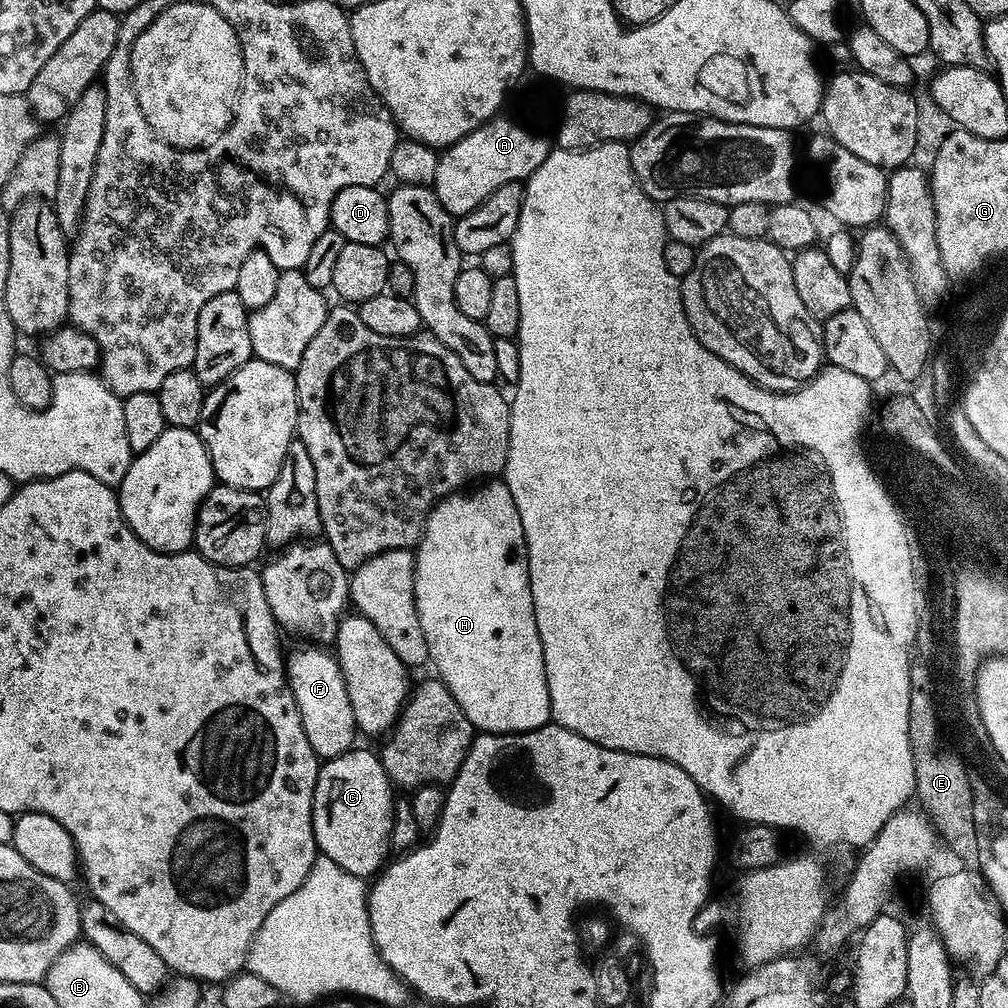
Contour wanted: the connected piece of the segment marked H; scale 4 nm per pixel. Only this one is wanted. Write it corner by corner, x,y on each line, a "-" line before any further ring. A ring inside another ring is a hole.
492,478
471,490
453,492
445,496
429,510
424,526
424,535
414,549
416,565
414,566
414,598
418,610
418,622
422,622
422,634
426,638
428,659
431,667
436,667
435,675
454,694
458,706
462,706
462,714
470,718
473,729
481,733
496,732
505,736
508,732
529,732
538,730
543,724
552,720
550,710
550,690
546,678
546,666
542,654
542,638
538,634
538,622
534,618
534,598
530,594
530,578
528,577
528,551
522,530
522,518
518,518
518,506
514,506
514,498
503,479

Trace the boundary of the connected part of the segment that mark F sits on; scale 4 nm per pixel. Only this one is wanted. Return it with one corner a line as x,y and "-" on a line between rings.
312,642
303,646
305,648
287,653
288,688
294,694
298,714
302,714
302,730
306,730
310,746
321,761
333,760
357,743
358,729
354,722
354,710
350,710
350,694
346,694
346,682
335,655
327,647

